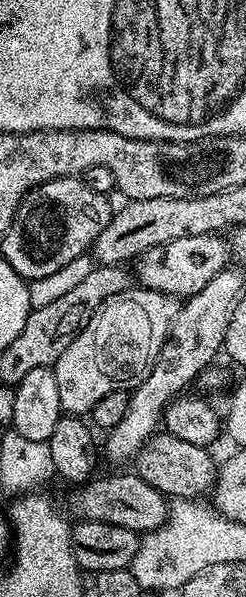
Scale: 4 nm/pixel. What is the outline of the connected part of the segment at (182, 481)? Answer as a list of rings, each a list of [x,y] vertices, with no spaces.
[[[159,431],[139,449],[133,459],[133,469],[141,479],[145,479],[145,483],[164,496],[173,499],[197,497],[205,492],[208,494],[214,488],[218,468],[209,453],[206,446],[188,443],[172,433]]]

